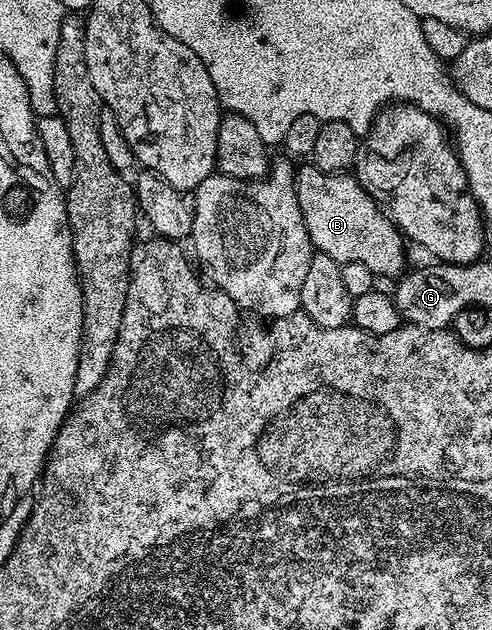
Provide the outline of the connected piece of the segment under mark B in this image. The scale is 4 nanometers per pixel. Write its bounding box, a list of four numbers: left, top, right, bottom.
[295,163,408,279]

